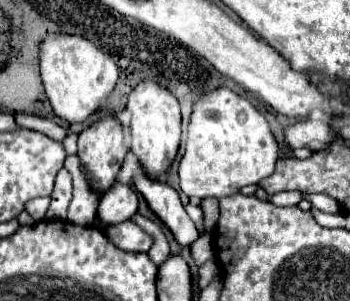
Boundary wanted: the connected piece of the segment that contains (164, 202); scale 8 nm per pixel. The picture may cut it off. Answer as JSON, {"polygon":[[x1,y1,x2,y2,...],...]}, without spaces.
{"polygon":[[143,170,133,178,133,182,137,192,149,204,149,208,171,230,179,246,191,246,199,238,195,224,189,220,179,200,179,194,171,186,167,186,165,182,155,182,147,178]]}

